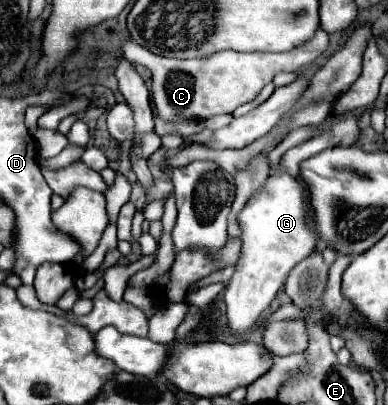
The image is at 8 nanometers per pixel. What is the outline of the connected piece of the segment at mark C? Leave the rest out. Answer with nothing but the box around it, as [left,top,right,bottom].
[121,28,329,122]

